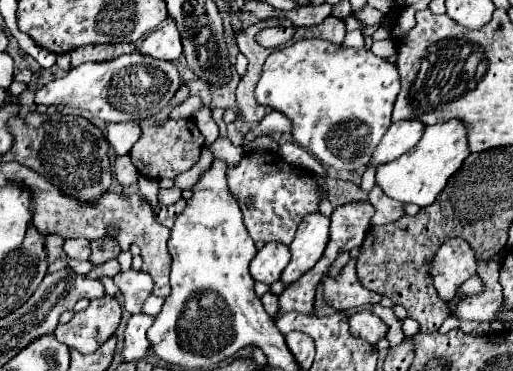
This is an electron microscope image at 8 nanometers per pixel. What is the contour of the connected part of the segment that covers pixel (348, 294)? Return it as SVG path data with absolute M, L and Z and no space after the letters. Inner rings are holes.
M349 259L349 263L345 265L343 273L337 279L325 277L323 289L325 289L325 301L339 311L375 305L381 301L379 293L369 291L359 283L355 275L355 259Z

